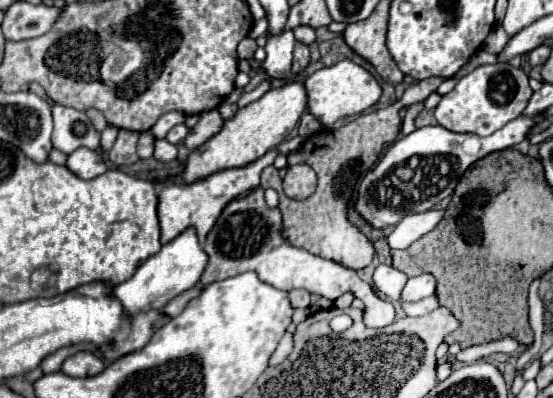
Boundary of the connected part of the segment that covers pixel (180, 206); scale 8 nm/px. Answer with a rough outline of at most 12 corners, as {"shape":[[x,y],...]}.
{"shape":[[305,137],[273,147],[259,161],[207,179],[159,189],[161,243],[193,227],[203,243],[223,207],[259,187],[275,157]]}

